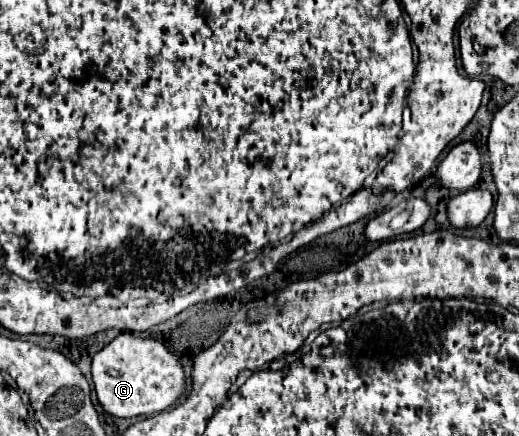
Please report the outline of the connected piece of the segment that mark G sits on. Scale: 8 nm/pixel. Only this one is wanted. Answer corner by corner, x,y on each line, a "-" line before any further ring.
122,332
92,358
92,380
104,412
118,418
152,416
172,406
184,390
178,356
162,342

